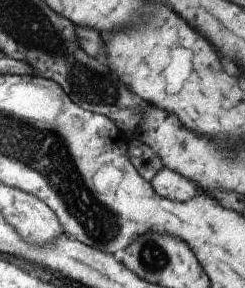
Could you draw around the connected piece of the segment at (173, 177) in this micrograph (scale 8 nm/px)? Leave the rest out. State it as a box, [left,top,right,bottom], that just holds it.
[150,168,197,202]

